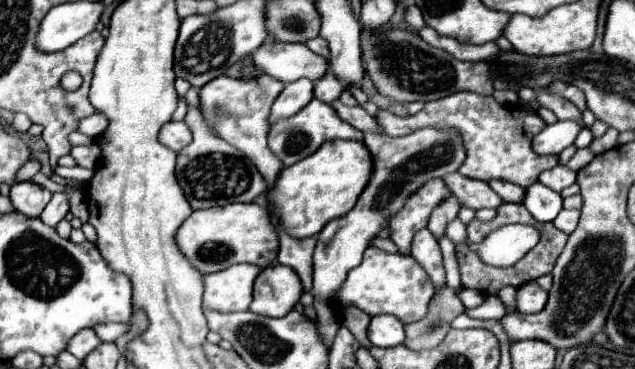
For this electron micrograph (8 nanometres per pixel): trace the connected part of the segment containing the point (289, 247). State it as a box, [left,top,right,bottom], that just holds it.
[277,225,315,289]

